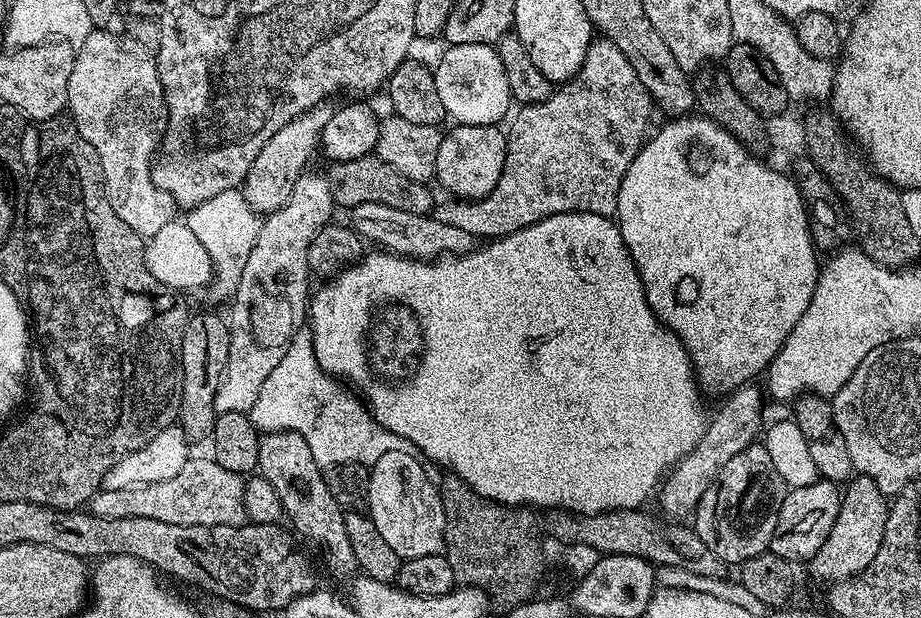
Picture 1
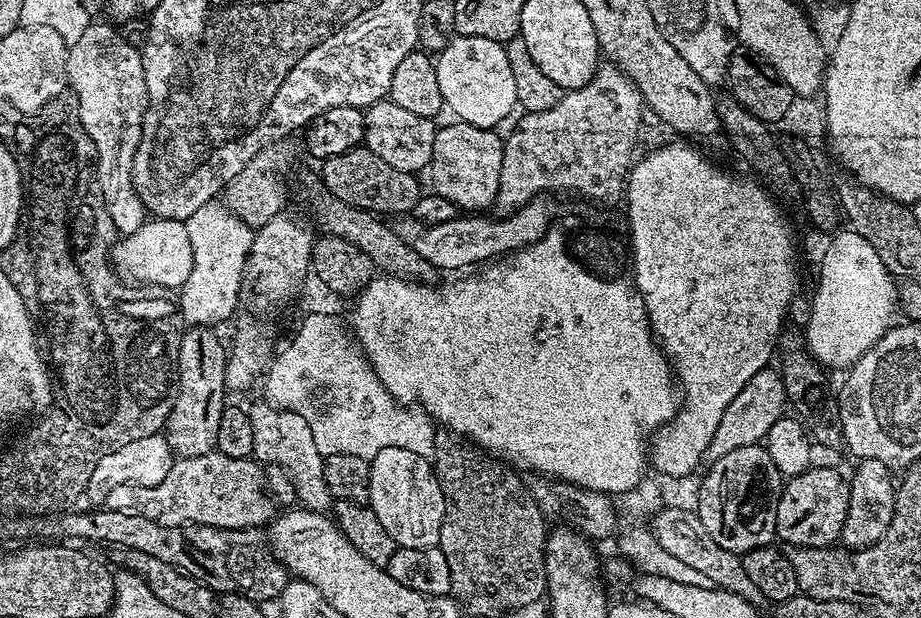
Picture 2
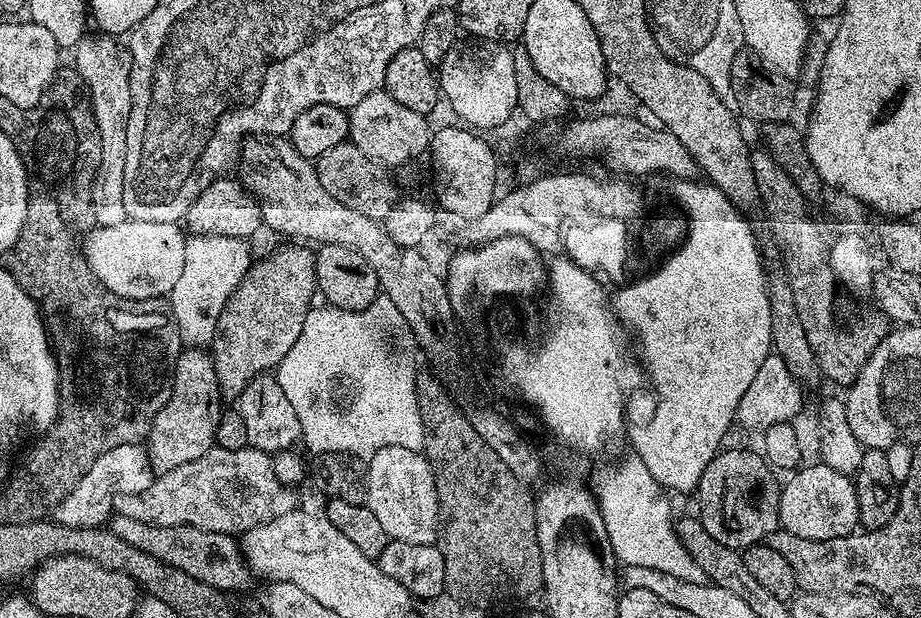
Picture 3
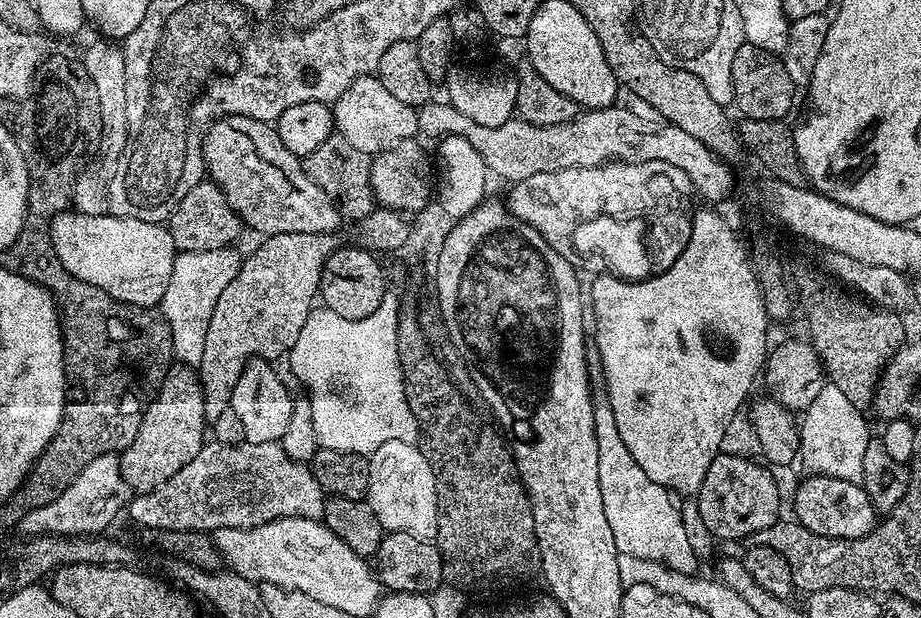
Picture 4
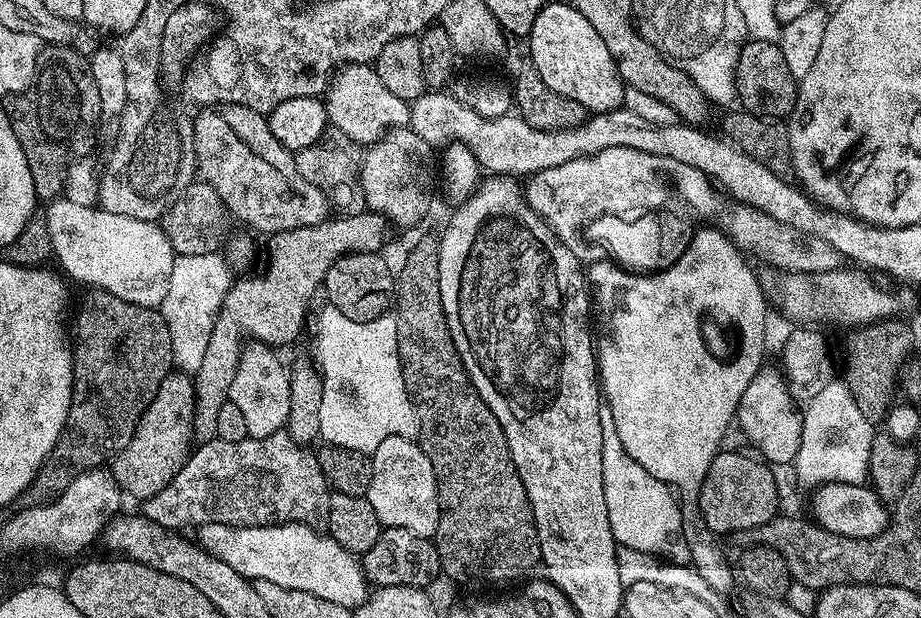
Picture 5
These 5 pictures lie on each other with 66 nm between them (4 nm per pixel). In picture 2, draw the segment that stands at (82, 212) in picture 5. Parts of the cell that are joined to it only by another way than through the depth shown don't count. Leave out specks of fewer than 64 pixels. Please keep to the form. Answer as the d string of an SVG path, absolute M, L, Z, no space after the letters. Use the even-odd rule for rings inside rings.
M149 219L141 228L134 230L134 234L124 236L111 249L110 260L121 277L133 276L156 288L179 290L186 278L190 278L190 270L194 266L194 254L190 248L190 234L186 234L185 221Z

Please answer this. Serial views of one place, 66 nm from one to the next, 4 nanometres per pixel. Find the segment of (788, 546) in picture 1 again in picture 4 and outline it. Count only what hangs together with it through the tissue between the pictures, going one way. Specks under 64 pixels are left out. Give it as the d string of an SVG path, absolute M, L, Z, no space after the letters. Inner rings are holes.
M809 475L805 479L796 492L796 523L806 526L806 530L814 534L847 540L868 536L876 529L877 510L859 483L817 475Z

